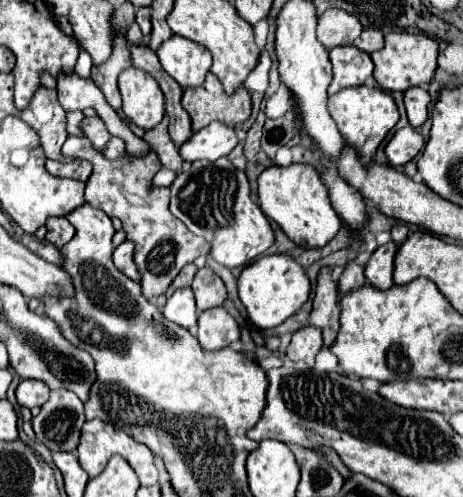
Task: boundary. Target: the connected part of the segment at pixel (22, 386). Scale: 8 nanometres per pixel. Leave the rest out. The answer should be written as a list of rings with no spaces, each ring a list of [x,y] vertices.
[[[22,380],[16,388],[16,398],[20,406],[32,408],[32,406],[42,406],[48,400],[48,386],[38,380]]]

